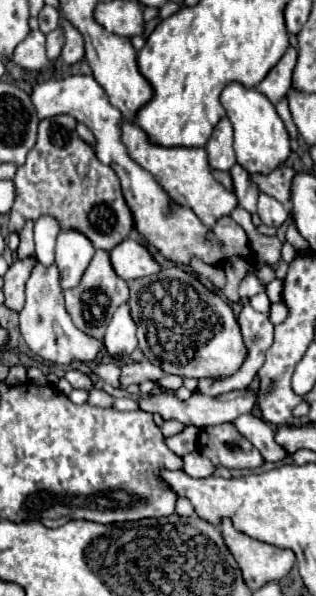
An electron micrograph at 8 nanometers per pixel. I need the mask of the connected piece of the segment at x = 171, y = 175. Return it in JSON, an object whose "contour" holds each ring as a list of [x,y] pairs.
{"contour":[[[131,122],[123,124],[123,144],[127,146],[131,158],[135,158],[135,162],[139,162],[139,166],[143,166],[147,172],[151,172],[155,176],[155,180],[163,186],[163,190],[167,190],[167,194],[171,194],[171,198],[175,198],[175,202],[191,208],[207,228],[211,228],[221,216],[231,214],[231,210],[237,206],[235,192],[225,190],[213,178],[211,166],[207,162],[207,152],[203,148],[155,146],[149,142],[149,138],[143,134],[143,130],[139,130]]]}

